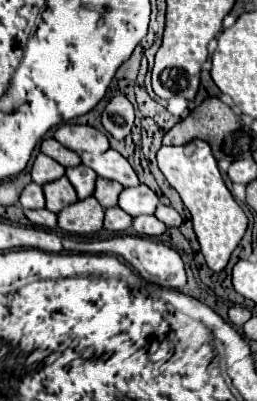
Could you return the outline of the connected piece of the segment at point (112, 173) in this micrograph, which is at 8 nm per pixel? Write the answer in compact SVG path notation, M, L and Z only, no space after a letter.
M108 149L108 151L100 153L100 155L82 153L80 157L82 157L82 163L86 167L94 169L98 177L118 181L122 187L136 187L140 183L134 169L130 167L130 163L114 149Z

